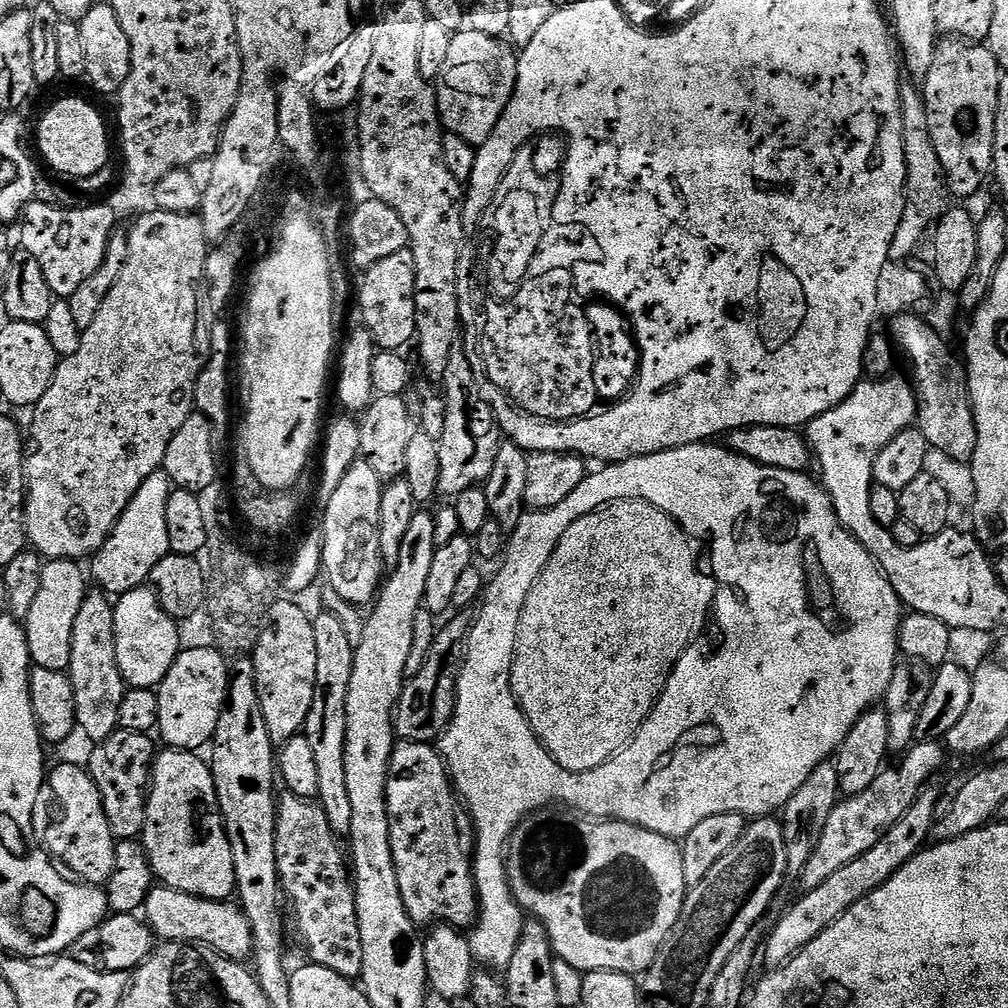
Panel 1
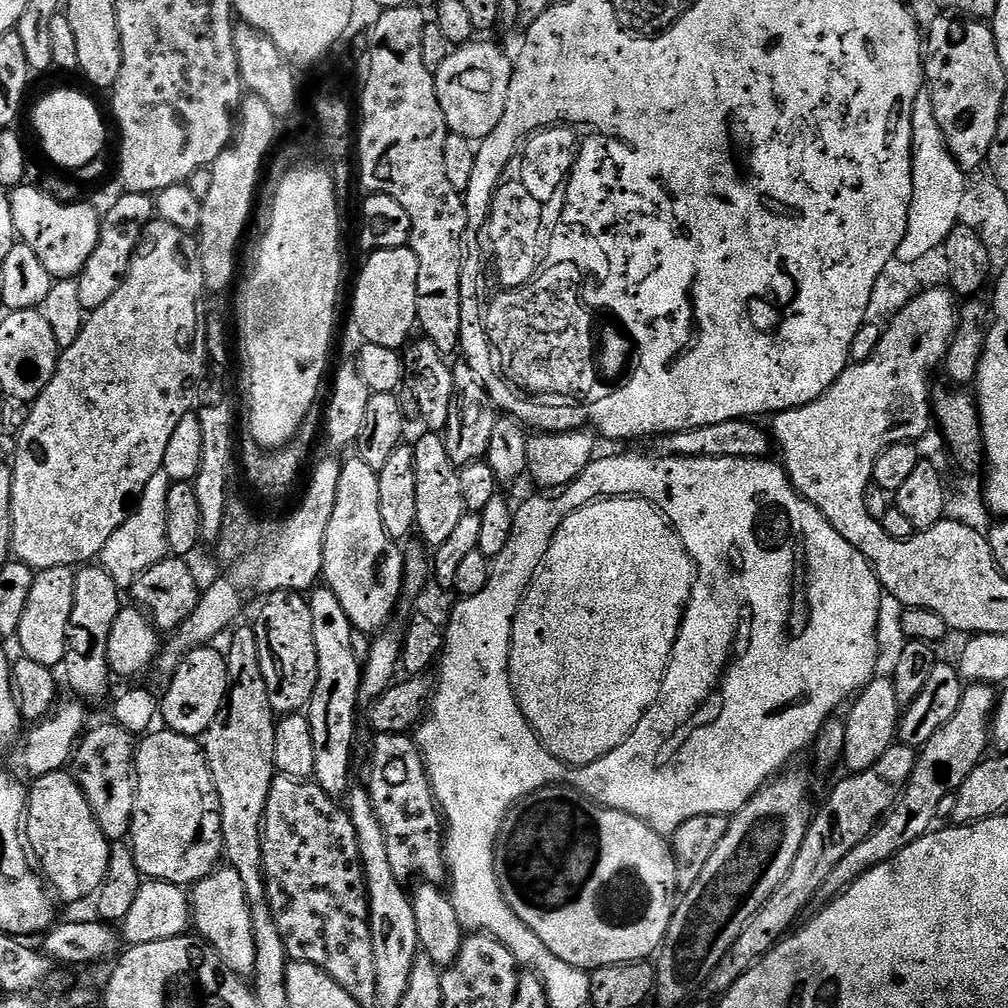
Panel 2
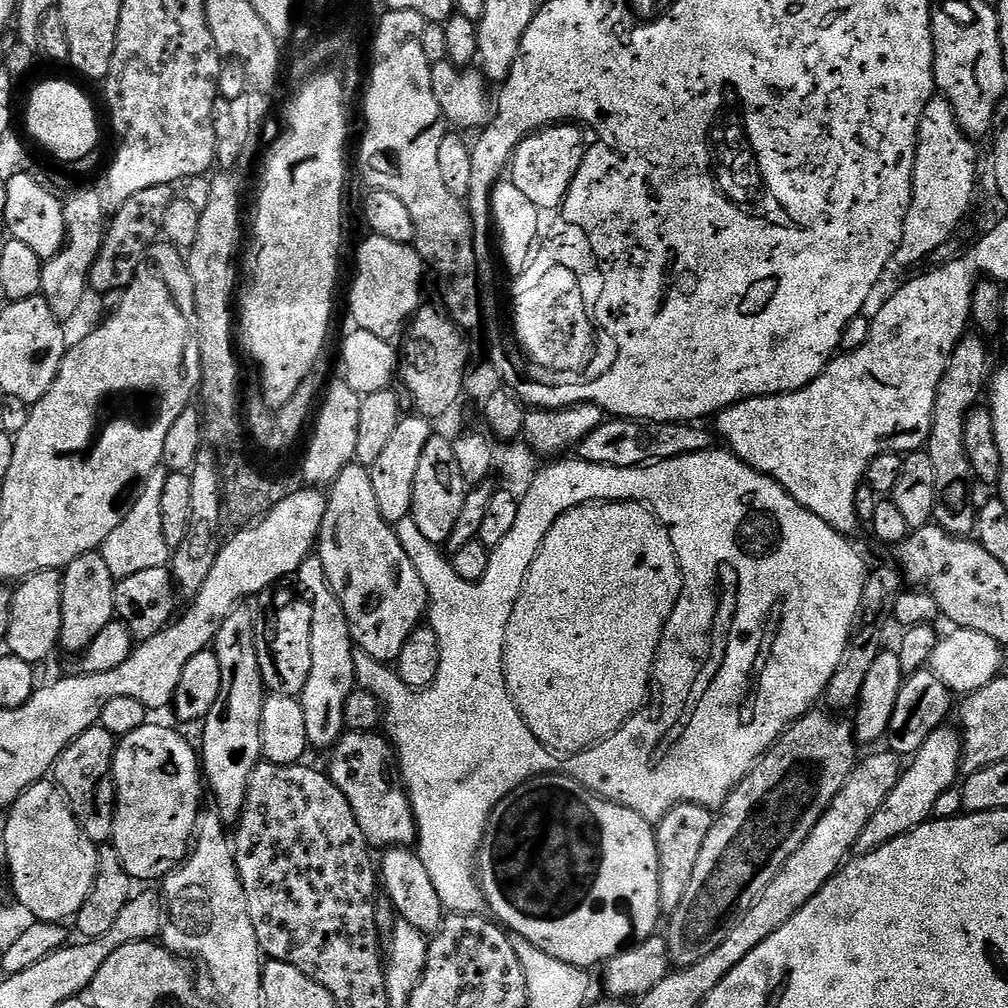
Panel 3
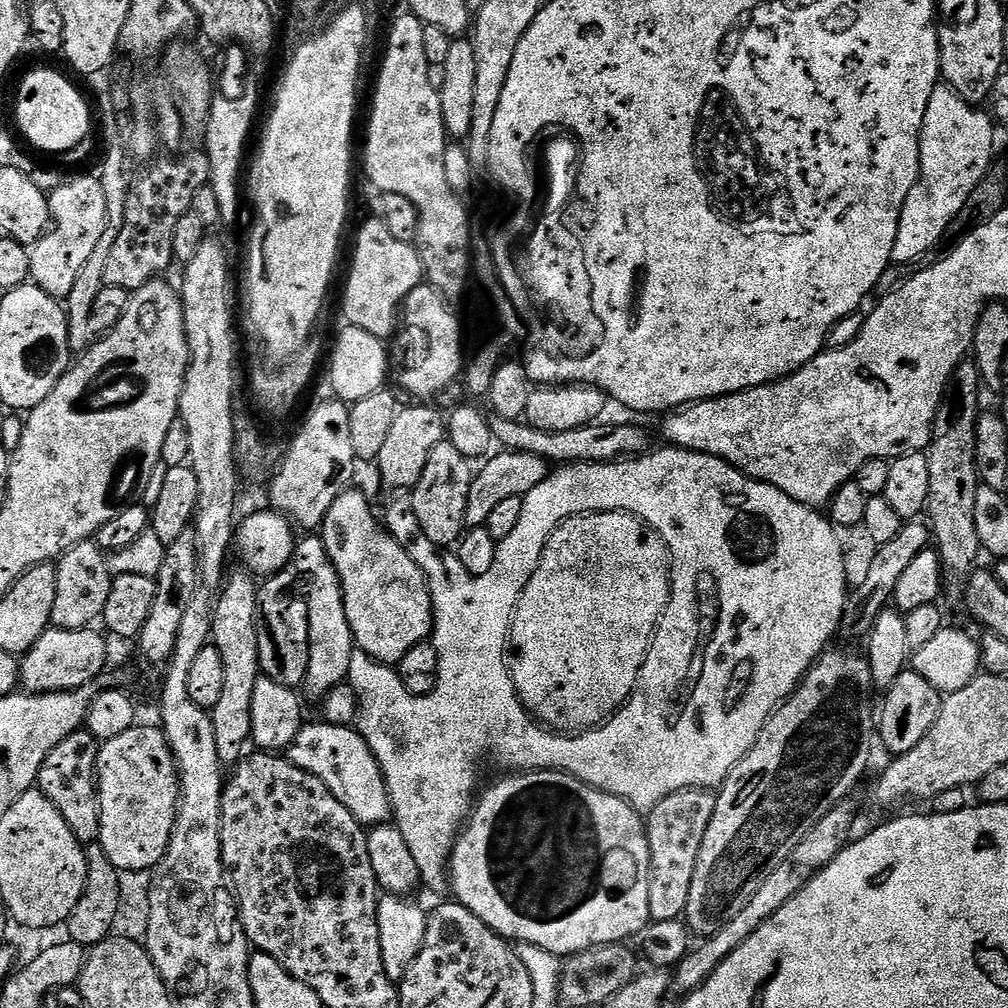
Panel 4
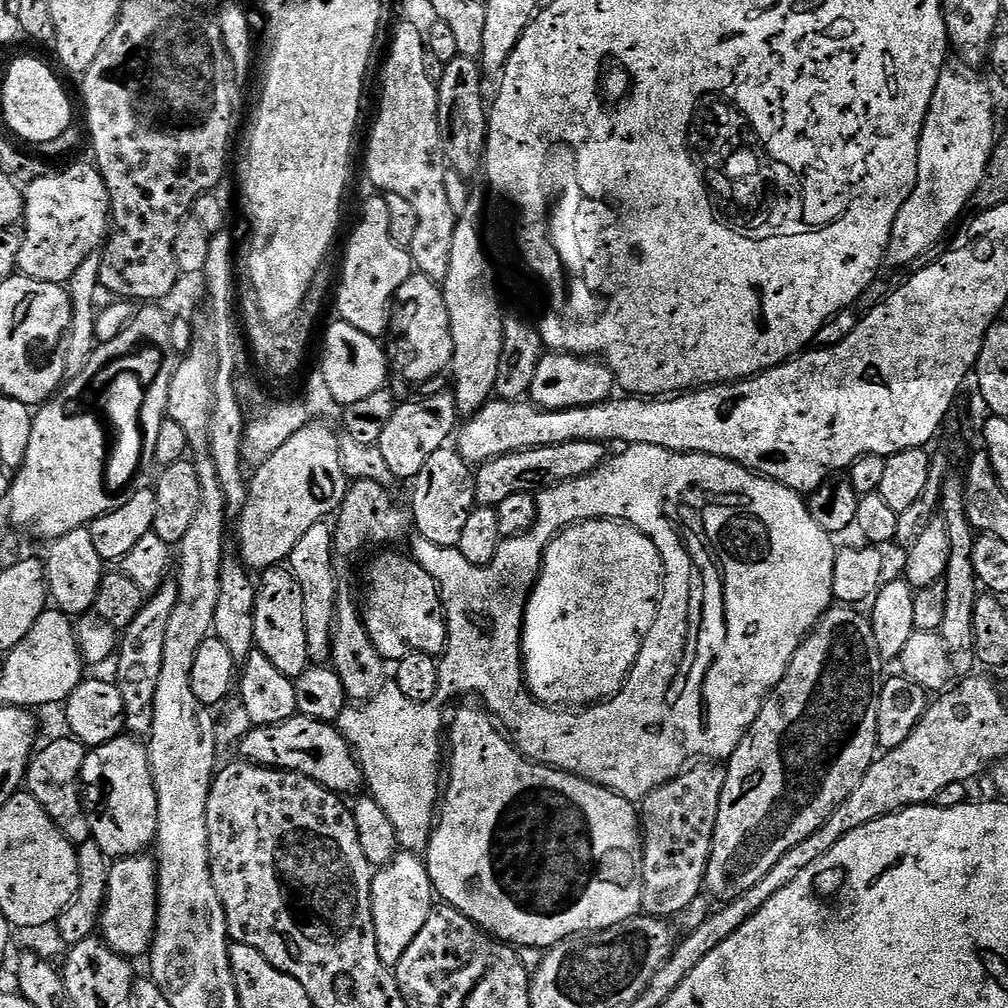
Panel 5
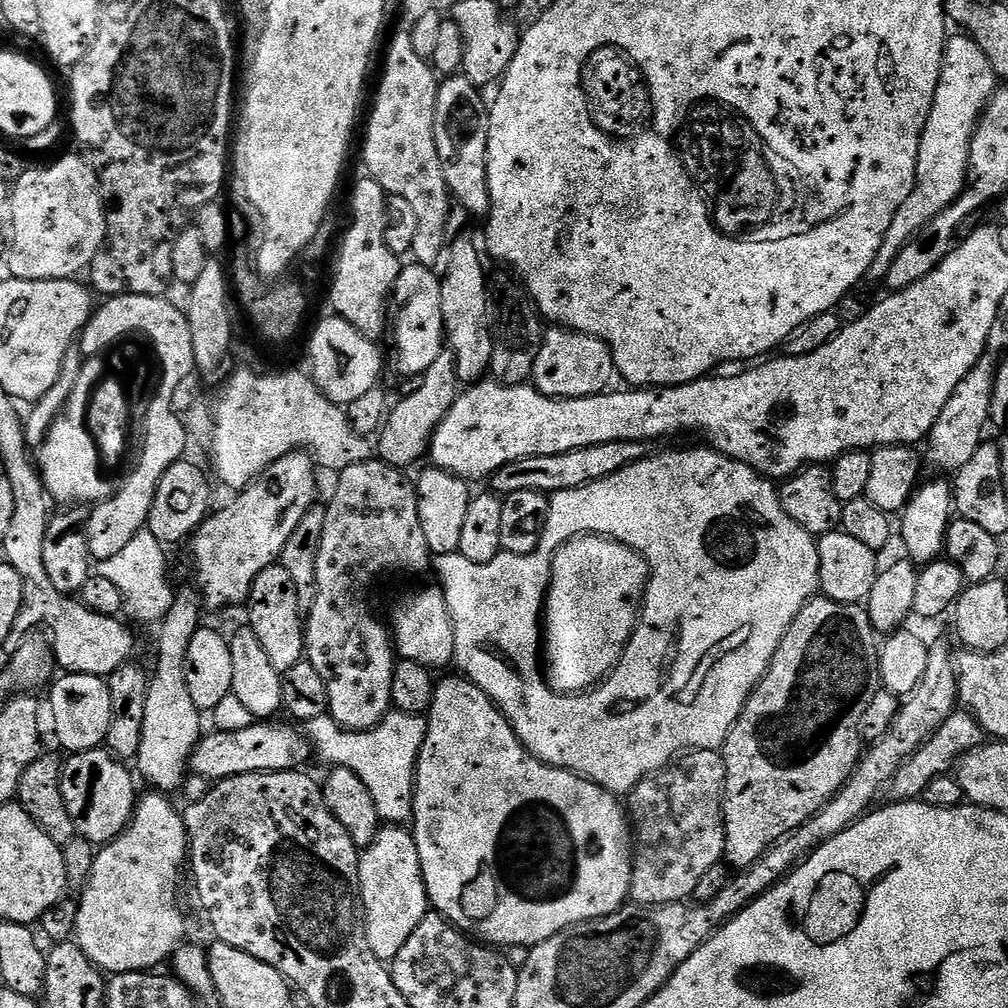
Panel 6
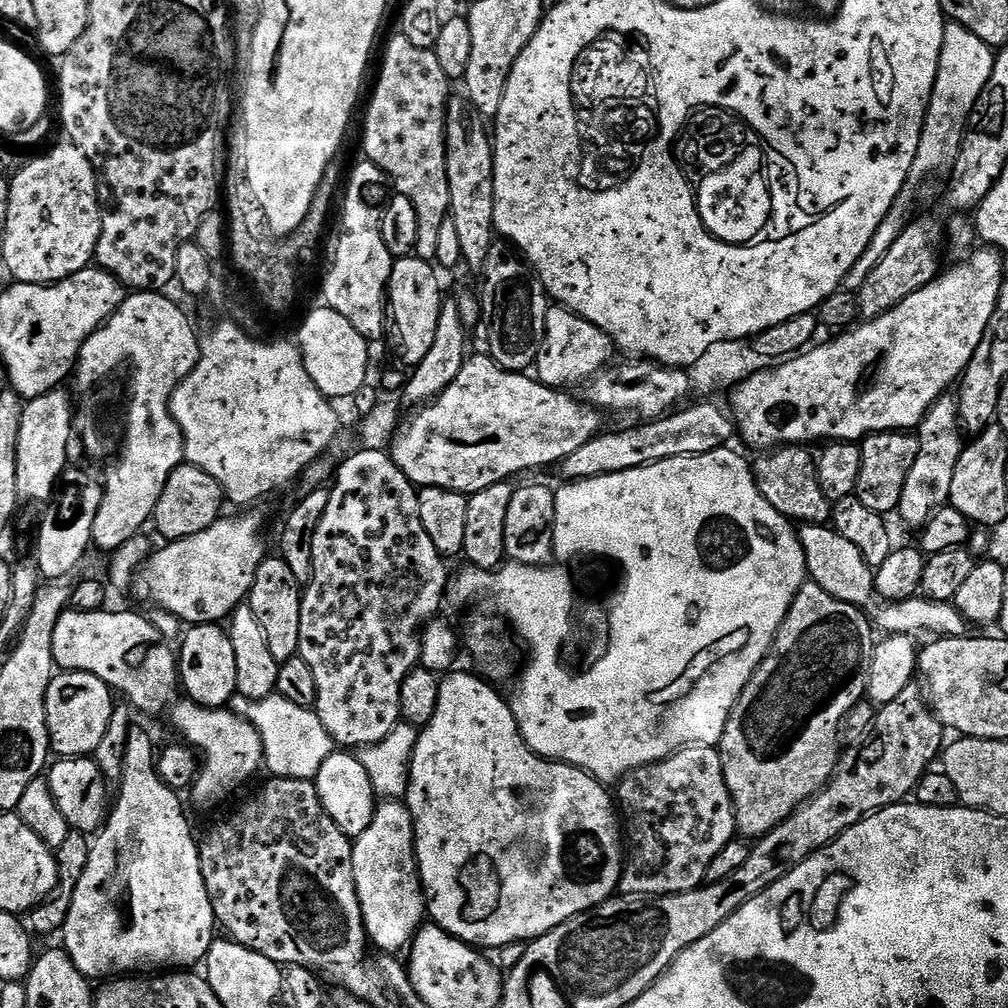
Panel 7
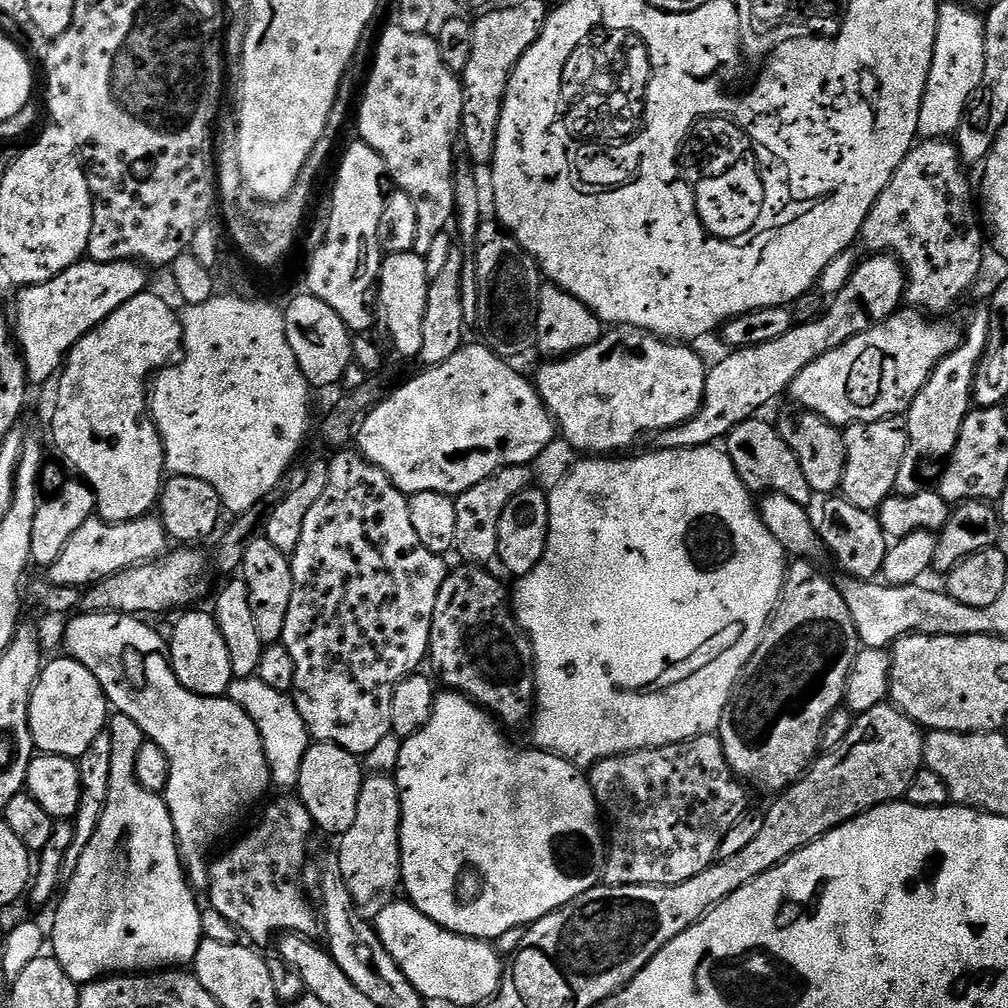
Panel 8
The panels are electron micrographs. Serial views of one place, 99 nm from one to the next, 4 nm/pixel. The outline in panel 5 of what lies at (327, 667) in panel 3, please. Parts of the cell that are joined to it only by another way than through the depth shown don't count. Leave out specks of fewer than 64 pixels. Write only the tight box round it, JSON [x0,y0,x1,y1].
[287,523,338,662]

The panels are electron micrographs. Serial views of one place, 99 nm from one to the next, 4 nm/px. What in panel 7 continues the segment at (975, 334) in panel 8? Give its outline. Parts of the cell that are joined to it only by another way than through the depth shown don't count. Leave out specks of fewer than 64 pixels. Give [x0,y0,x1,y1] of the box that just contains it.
[898,394,966,530]

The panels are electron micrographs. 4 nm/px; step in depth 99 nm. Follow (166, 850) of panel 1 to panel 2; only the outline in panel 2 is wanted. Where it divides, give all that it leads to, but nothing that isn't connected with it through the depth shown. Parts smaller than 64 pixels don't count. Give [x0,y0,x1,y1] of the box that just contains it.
[128,730,224,886]

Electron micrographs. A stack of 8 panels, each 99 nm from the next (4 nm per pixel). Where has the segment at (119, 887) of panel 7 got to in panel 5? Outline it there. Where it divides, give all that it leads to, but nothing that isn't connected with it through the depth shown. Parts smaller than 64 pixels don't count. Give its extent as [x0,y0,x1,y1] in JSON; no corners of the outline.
[99,855,156,958]

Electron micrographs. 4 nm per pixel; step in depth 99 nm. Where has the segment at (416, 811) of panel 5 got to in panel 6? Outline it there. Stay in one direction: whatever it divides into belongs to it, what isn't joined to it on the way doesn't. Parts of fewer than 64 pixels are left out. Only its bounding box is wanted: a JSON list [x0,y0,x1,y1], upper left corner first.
[306,710,428,826]

